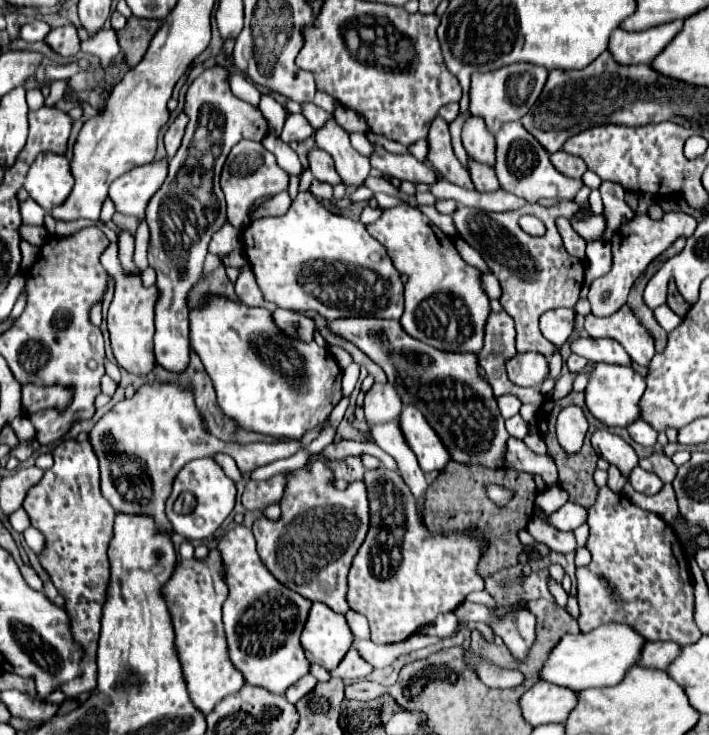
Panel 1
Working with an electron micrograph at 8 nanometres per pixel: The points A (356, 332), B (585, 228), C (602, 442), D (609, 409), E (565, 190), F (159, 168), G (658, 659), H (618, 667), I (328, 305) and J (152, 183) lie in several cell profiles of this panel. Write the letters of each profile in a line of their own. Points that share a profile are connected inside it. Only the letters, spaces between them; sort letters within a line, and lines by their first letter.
A
B
C
D
E
F J
G
H
I

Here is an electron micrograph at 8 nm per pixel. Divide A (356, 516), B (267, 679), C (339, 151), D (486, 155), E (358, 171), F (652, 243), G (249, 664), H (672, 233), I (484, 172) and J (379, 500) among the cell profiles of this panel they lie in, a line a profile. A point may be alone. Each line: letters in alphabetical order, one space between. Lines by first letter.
A
B G
C E
D
F H
I
J

